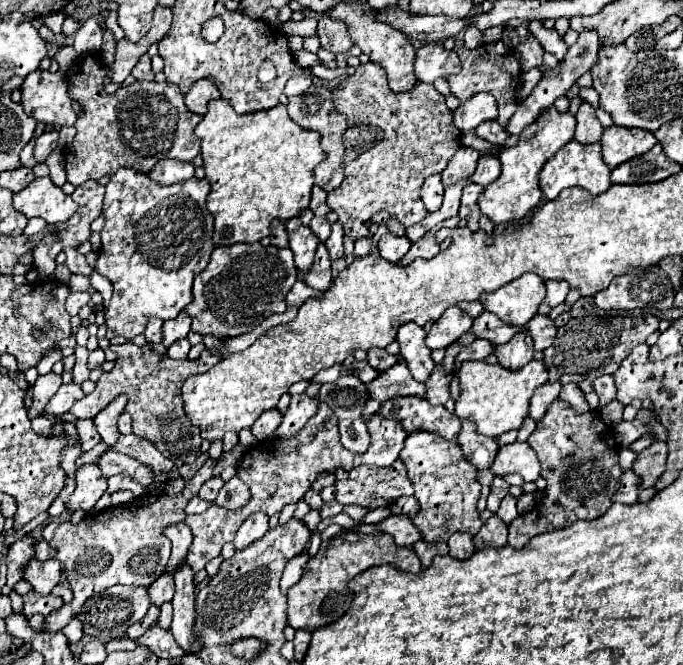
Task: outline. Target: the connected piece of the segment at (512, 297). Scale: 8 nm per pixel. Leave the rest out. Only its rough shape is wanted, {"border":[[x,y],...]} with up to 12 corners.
{"border":[[524,274],[480,296],[508,324],[526,326],[546,298],[544,280]]}

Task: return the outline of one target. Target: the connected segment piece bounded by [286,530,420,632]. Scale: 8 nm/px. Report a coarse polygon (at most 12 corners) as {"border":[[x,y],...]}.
{"border":[[342,530],[288,590],[288,626],[314,632],[352,604],[348,582],[390,564],[420,572],[390,534]]}

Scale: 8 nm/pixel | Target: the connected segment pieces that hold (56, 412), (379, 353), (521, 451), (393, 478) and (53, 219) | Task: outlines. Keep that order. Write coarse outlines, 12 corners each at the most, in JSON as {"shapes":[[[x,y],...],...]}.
{"shapes":[[[62,384],[46,404],[48,416],[66,414],[84,398],[78,384]],[[382,348],[368,350],[368,364],[378,372],[392,368],[398,356]],[[528,442],[498,450],[490,470],[496,476],[540,476],[540,462]],[[400,458],[358,466],[338,480],[336,500],[368,510],[414,494]],[[36,178],[14,194],[14,210],[48,224],[66,222],[76,202]]]}

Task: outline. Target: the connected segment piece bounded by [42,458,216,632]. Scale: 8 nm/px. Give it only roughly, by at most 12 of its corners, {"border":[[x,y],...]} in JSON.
{"border":[[208,458],[178,496],[64,520],[50,540],[74,598],[44,618],[60,632],[114,584],[166,572],[164,528],[212,478]]}

